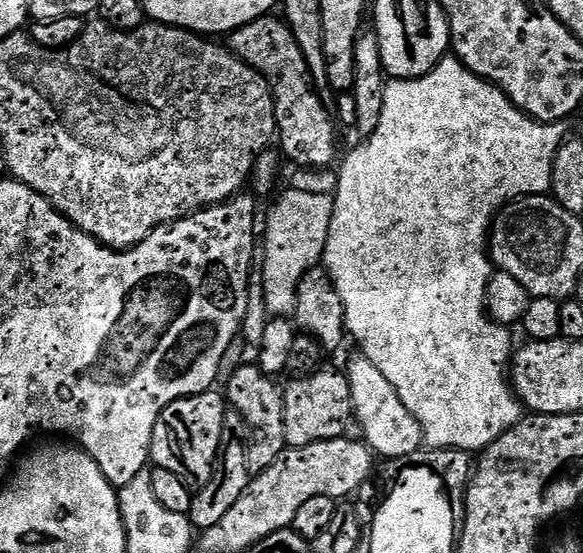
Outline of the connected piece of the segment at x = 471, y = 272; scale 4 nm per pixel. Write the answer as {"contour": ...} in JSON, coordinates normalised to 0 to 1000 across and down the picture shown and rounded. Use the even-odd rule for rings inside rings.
{"contour":[[[765,101],[758,105],[756,114],[746,121],[736,134],[727,134],[724,141],[683,141],[679,145],[662,146],[660,172],[657,174],[657,210],[650,210],[650,231],[643,231],[643,239],[636,239],[624,251],[621,264],[612,264],[599,280],[583,295],[585,316],[578,322],[578,344],[571,351],[571,389],[568,391],[568,412],[561,427],[561,441],[557,443],[557,463],[554,481],[564,492],[564,501],[571,508],[573,521],[580,524],[581,539],[588,546],[592,559],[592,595],[600,613],[619,624],[617,638],[630,649],[636,651],[636,658],[643,658],[643,665],[650,665],[650,673],[657,673],[657,680],[664,680],[664,689],[671,694],[671,702],[678,702],[678,709],[684,709],[684,723],[691,723],[691,731],[698,731],[698,745],[705,745],[705,752],[712,752],[712,759],[722,769],[722,788],[731,808],[741,812],[780,812],[803,817],[823,817],[834,807],[840,807],[849,796],[856,796],[856,788],[863,788],[880,772],[885,763],[892,763],[897,754],[897,734],[890,725],[878,696],[877,696],[877,649],[883,638],[883,624],[880,626],[880,611],[868,591],[859,590],[839,573],[837,561],[832,559],[832,537],[835,535],[835,521],[839,508],[846,505],[849,483],[839,465],[835,450],[839,443],[839,420],[846,405],[852,382],[870,367],[878,365],[883,358],[899,358],[909,351],[943,349],[949,335],[949,298],[955,288],[955,277],[961,271],[962,259],[973,250],[969,241],[973,231],[969,221],[921,221],[909,213],[907,208],[895,203],[885,188],[873,179],[871,170],[864,170],[861,163],[846,154],[842,148],[823,141],[820,134],[811,134],[792,116],[789,105],[782,101]]]}

